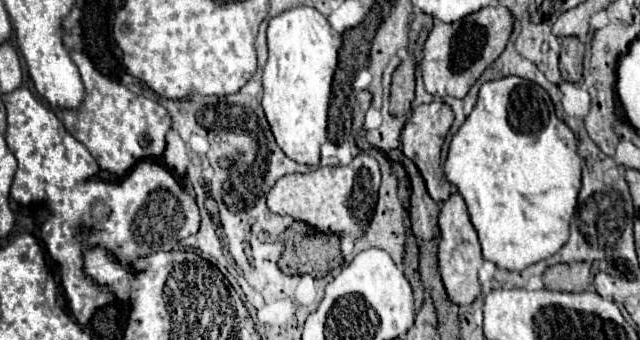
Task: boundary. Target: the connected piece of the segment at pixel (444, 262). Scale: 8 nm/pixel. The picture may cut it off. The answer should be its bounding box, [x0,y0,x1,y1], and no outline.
[438,194,484,306]

